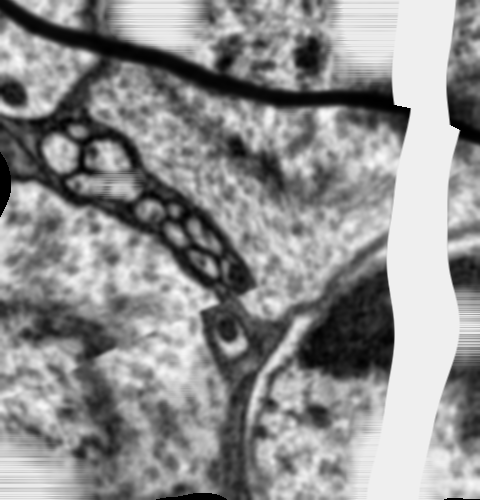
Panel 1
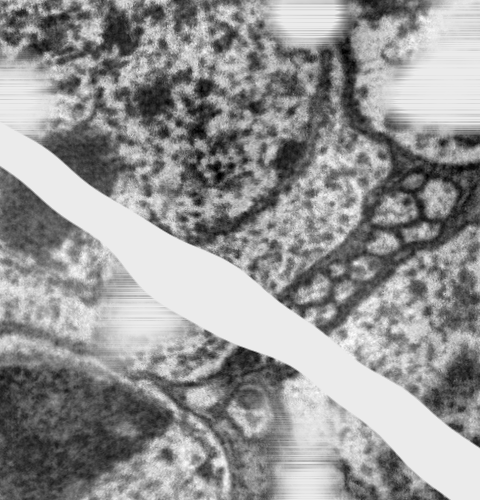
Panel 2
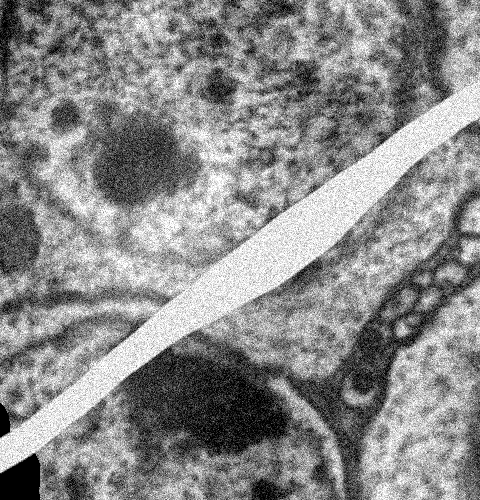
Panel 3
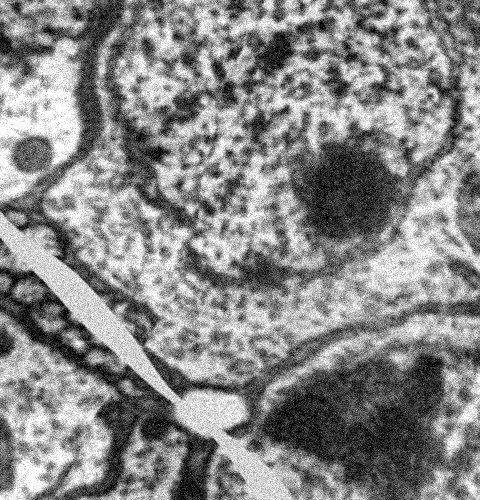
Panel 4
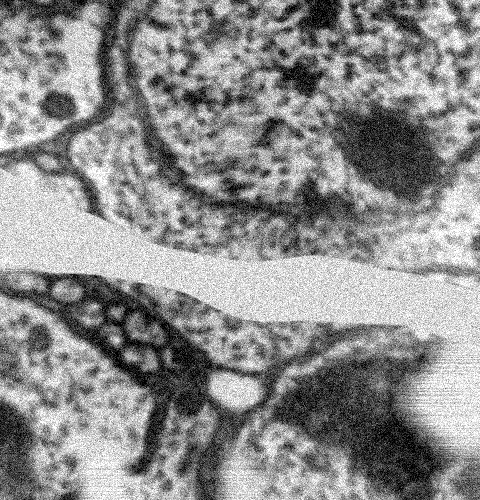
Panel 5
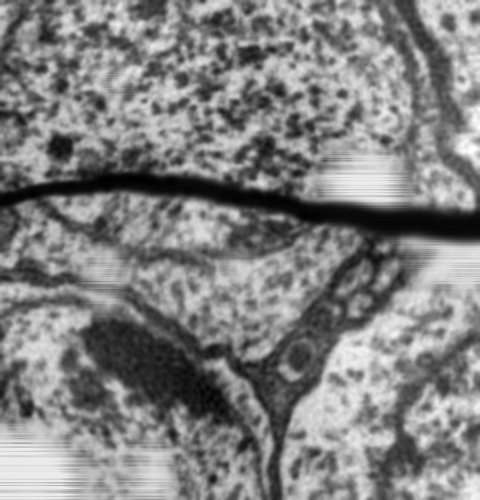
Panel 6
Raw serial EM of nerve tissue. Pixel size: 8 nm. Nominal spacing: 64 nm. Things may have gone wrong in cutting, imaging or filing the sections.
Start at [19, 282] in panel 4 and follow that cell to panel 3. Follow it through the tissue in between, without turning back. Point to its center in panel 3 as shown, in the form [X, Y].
[471, 249]

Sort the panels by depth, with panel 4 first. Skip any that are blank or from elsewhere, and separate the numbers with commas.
4, 5, 2, 1, 3, 6

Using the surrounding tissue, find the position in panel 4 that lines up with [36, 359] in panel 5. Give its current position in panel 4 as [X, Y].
[0, 365]

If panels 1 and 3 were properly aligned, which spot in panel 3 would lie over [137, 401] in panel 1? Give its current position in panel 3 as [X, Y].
[454, 445]

